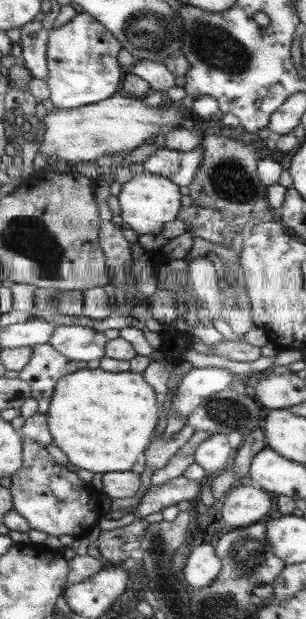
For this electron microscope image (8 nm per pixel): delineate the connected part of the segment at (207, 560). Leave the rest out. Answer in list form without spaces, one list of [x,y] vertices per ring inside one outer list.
[[[197,545],[189,552],[183,575],[185,581],[199,591],[214,583],[219,575],[219,567],[222,567],[222,563],[219,563],[214,546]]]

